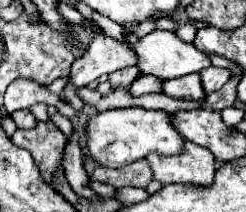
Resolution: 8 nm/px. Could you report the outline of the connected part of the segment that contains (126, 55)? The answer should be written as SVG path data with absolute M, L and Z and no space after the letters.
M93 28L91 32L93 38L87 52L71 64L71 84L75 88L87 86L101 74L111 74L119 68L135 66L135 56L125 44L105 36L99 32L99 28Z

